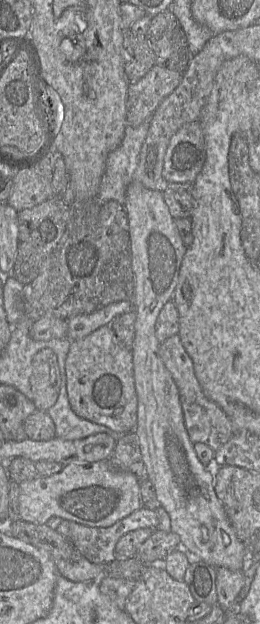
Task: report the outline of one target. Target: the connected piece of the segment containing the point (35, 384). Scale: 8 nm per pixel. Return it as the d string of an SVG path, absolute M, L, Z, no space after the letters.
M42 348L34 355L30 385L32 402L38 411L46 412L55 404L60 390L60 373L51 350Z

